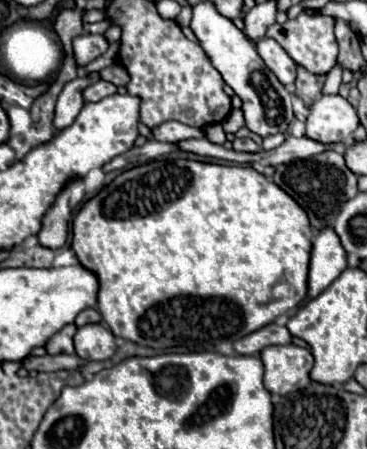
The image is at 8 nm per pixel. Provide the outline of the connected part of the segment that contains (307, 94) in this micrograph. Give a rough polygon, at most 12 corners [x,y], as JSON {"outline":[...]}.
{"outline":[[297,66],[295,92],[307,108],[321,96],[327,76]]}

